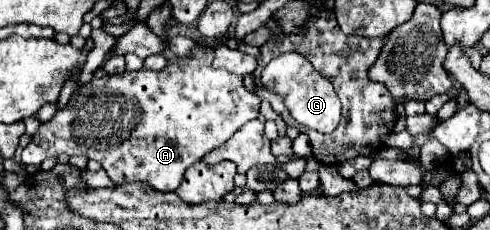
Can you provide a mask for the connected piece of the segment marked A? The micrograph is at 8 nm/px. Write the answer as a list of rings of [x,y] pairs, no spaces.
[[[200,45],[192,57],[178,59],[166,49],[168,67],[162,71],[136,71],[120,75],[108,75],[104,79],[92,79],[92,83],[78,89],[68,105],[48,121],[42,123],[32,141],[22,151],[22,163],[40,165],[46,157],[66,155],[86,155],[98,161],[108,177],[118,183],[148,183],[156,191],[176,191],[184,179],[184,171],[200,161],[206,153],[226,143],[234,131],[238,131],[250,119],[260,115],[260,99],[246,91],[242,79],[212,67],[214,51]]]

